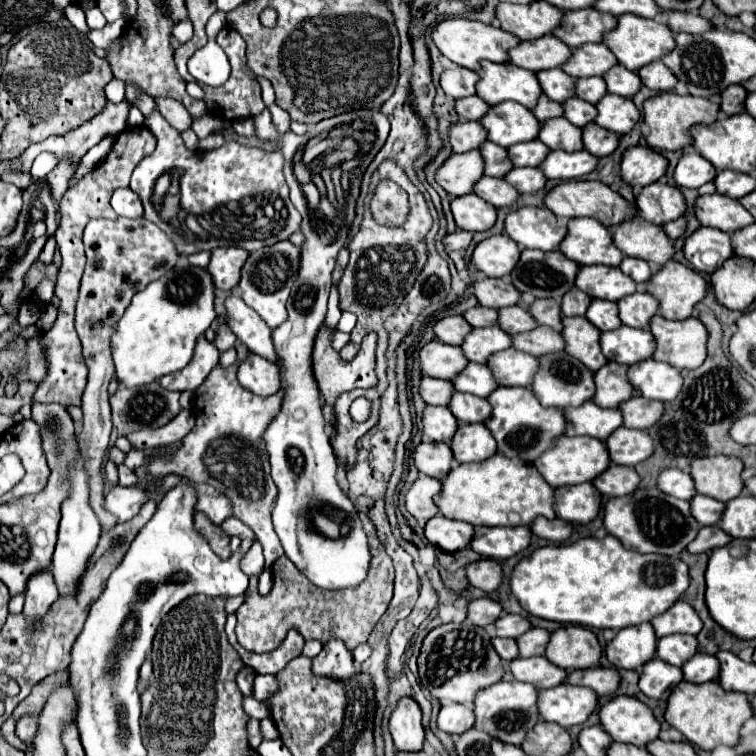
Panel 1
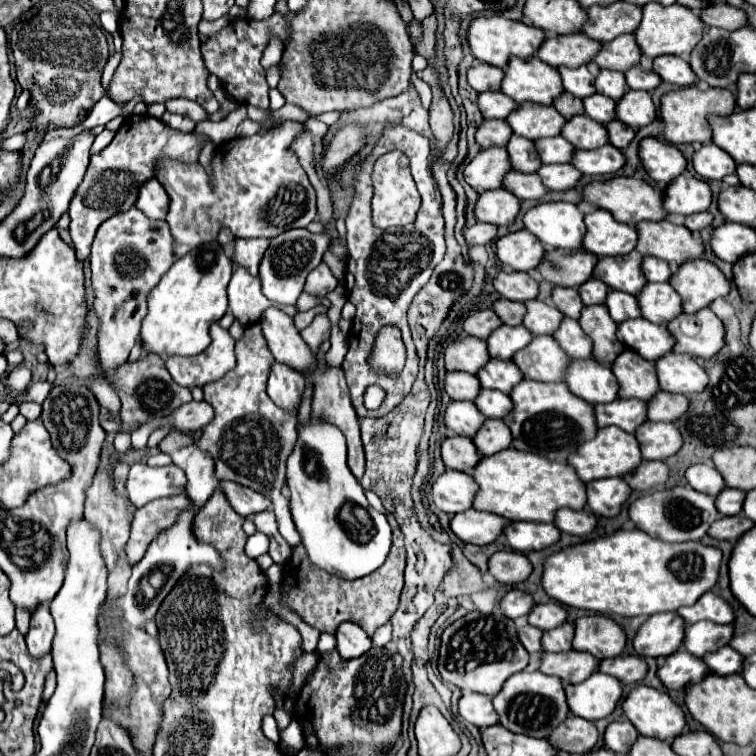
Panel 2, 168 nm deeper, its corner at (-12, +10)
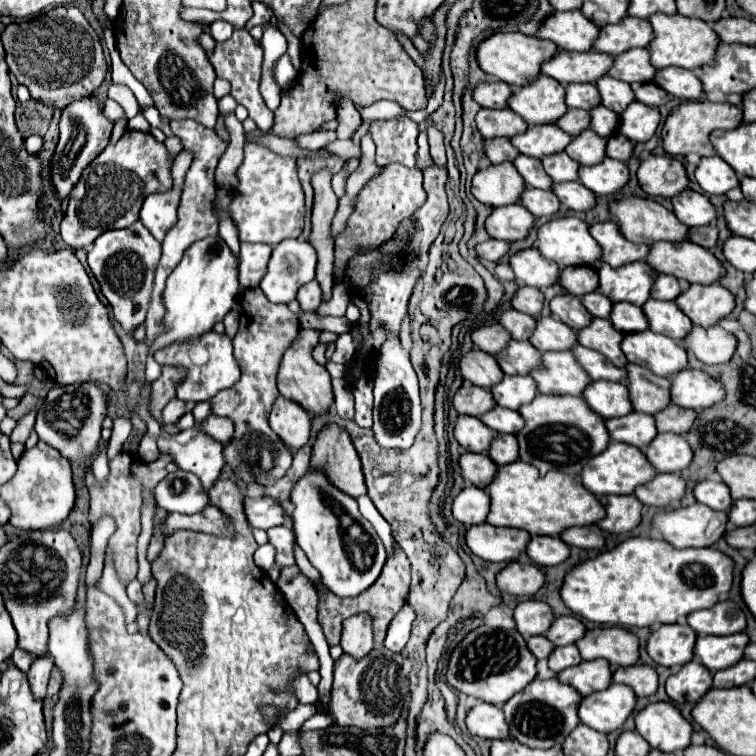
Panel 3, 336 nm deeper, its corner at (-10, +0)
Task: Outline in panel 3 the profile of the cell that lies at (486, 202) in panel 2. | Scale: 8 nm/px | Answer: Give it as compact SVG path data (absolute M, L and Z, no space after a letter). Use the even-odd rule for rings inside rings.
M512 204L494 208L492 216L486 220L486 230L492 238L506 240L506 242L518 242L526 240L530 230L534 228L534 214L530 214L524 206Z

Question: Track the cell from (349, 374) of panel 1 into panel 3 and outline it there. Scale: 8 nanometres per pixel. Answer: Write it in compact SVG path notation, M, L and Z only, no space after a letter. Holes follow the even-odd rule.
M336 424L326 426L318 434L318 440L312 448L310 468L326 472L326 478L348 496L358 498L366 494L360 458L354 452L348 432Z

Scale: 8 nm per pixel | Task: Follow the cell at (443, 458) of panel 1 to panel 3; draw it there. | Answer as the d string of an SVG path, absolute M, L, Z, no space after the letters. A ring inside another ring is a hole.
M466 452L460 456L460 468L462 468L464 480L478 488L486 488L498 472L498 466L492 462L490 456L472 454L472 452Z

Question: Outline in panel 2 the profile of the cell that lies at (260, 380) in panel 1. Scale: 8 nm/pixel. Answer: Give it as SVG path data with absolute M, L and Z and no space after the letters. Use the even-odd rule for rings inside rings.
M274 362L268 378L268 396L274 400L274 404L286 410L296 410L302 392L304 376L298 370L292 370L290 366Z

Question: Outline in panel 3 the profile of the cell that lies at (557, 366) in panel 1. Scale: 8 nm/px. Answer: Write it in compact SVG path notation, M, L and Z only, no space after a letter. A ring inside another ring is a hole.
M596 380L584 390L584 400L602 418L620 418L632 410L626 384Z

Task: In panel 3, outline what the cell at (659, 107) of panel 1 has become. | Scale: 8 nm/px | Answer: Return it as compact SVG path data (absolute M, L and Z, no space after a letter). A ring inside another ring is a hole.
M708 100L702 102L684 102L678 110L674 110L662 128L662 144L664 150L672 156L686 156L690 152L696 152L700 156L712 156L716 154L714 146L710 144L710 132L712 130L734 130L742 124L742 110L732 104L714 104Z

